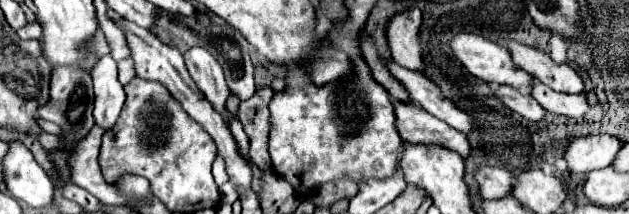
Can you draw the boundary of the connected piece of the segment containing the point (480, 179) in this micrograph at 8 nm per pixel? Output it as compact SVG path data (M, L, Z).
M482 166L474 174L482 198L504 198L512 190L514 176L506 168Z

